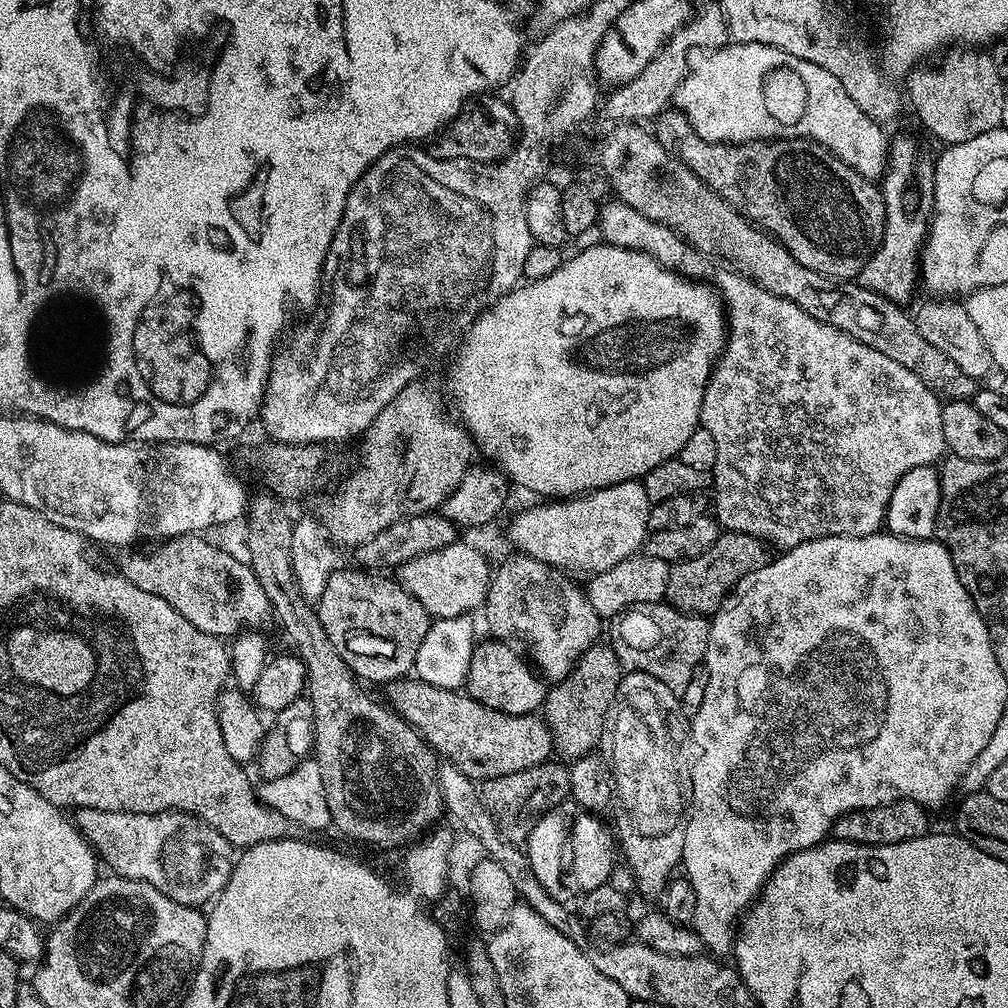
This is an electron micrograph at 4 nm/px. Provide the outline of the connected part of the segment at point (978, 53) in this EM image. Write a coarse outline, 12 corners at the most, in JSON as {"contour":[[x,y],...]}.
{"contour":[[976,46],[912,69],[941,145],[1001,127],[1006,80]]}

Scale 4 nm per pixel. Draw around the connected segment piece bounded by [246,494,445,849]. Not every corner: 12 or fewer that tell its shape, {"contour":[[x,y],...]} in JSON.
{"contour":[[275,495],[248,552],[307,668],[331,827],[411,846],[445,815],[438,756],[367,696],[292,569]]}

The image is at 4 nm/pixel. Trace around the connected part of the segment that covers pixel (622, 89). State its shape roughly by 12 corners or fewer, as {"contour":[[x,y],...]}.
{"contour":[[719,3],[697,11],[630,82],[608,122],[652,122],[673,103],[697,50],[729,43]]}

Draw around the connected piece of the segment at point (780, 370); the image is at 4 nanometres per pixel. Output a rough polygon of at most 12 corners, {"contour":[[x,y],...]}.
{"contour":[[720,276],[721,529],[877,535],[945,455],[906,366]]}

